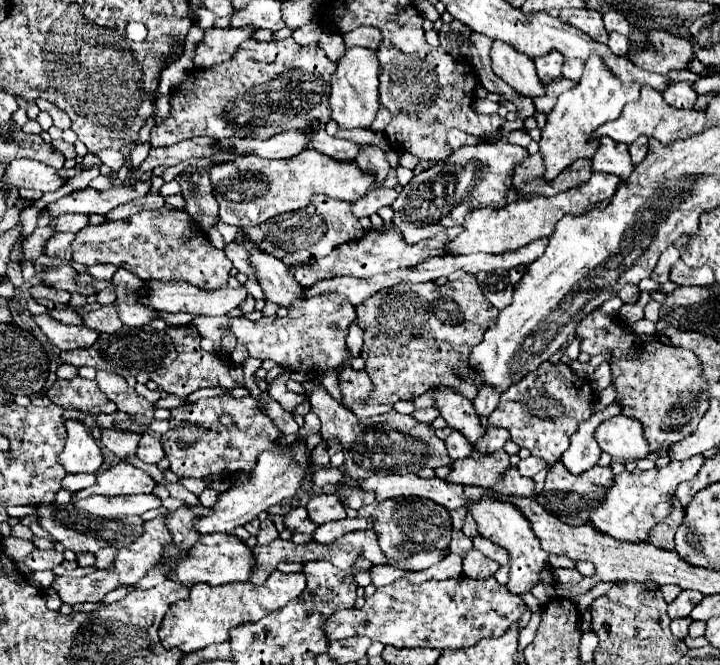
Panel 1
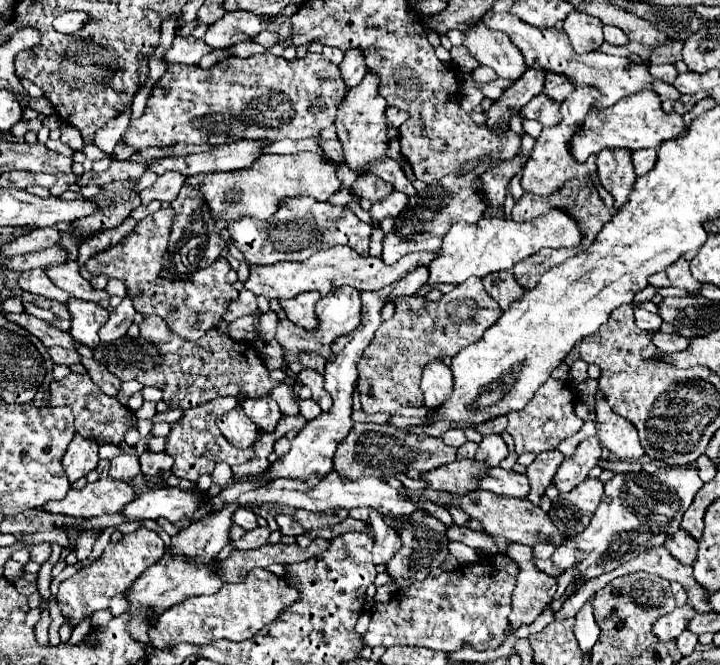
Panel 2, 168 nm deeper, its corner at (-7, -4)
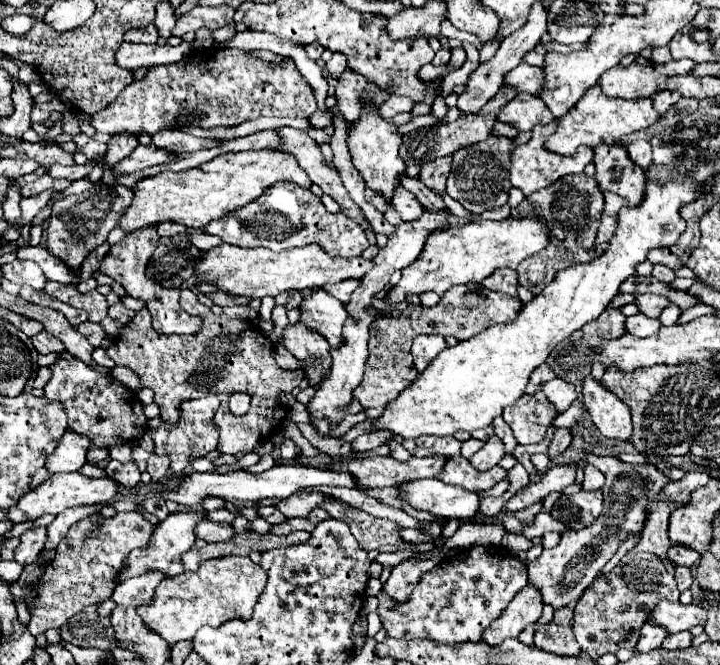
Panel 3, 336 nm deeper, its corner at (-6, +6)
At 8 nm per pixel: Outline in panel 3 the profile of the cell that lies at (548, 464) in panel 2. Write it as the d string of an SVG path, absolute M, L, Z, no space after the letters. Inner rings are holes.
M556 429L556 431L554 431L554 437L552 437L550 445L548 445L546 455L548 455L550 459L556 459L558 455L562 455L562 453L570 447L570 443L572 443L572 433L570 433L570 429Z

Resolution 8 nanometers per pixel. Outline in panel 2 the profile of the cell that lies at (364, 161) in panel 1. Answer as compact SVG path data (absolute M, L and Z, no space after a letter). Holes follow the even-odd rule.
M371 173L357 177L357 181L353 185L353 193L371 203L377 203L379 199L387 197L391 191L393 191L393 187L389 183L385 183L383 179L379 179L377 175L371 175Z

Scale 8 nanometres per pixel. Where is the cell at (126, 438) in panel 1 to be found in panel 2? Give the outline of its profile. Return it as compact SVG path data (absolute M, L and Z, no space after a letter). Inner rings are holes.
M121 453L119 457L115 457L111 461L111 469L109 475L113 479L121 479L121 481L133 481L139 475L139 457L131 455L131 453Z

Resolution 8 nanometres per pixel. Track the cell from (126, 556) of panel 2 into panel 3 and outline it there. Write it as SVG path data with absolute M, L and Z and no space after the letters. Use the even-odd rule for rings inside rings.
M134 511L116 513L110 519L102 519L96 513L72 525L56 549L54 561L44 567L44 575L34 583L38 599L34 607L30 607L30 633L40 635L46 629L62 627L74 613L82 611L86 605L102 603L104 599L112 597L112 591L118 585L116 579L126 567L128 553L136 547L146 547L152 533L154 525Z

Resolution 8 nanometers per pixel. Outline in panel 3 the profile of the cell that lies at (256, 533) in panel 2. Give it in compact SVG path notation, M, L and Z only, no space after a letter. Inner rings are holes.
M202 521L196 527L196 535L204 539L206 543L216 543L216 541L230 541L230 537L236 535L234 527L230 523L214 523L214 521Z

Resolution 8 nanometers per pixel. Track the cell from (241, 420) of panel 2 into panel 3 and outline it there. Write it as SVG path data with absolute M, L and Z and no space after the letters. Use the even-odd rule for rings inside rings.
M140 309L136 317L126 323L126 329L118 335L118 341L108 347L108 355L116 365L130 367L144 383L154 391L154 401L160 407L164 421L172 423L180 417L180 403L194 399L196 395L216 393L226 399L220 399L222 405L216 411L214 423L220 427L218 449L234 457L244 457L250 453L262 439L270 437L282 427L282 417L286 409L278 407L278 393L290 393L304 379L304 371L284 371L274 361L274 345L264 337L252 323L230 319L230 333L220 335L204 327L196 335L162 335L150 323L148 309ZM236 391L246 391L252 395L252 407L242 417L232 417L228 409L228 397Z

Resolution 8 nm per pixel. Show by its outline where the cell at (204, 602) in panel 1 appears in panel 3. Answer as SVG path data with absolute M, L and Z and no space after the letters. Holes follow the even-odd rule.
M222 557L204 561L196 573L184 571L178 577L164 579L154 593L152 605L142 605L138 615L160 637L174 645L184 639L192 639L202 625L218 627L232 619L250 619L258 597L266 587L266 571L250 557Z

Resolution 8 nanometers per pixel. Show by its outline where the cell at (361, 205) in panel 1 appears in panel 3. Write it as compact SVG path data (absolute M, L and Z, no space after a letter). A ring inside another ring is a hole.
M398 185L390 197L390 205L396 209L396 213L404 219L404 221L414 221L420 217L422 213L422 205L418 203L418 199L406 191L402 185Z

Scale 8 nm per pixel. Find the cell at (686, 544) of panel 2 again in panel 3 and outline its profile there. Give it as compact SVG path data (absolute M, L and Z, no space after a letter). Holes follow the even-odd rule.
M672 545L668 549L668 557L676 563L676 565L686 565L692 567L698 563L700 553L694 553L694 549L682 549L682 545Z

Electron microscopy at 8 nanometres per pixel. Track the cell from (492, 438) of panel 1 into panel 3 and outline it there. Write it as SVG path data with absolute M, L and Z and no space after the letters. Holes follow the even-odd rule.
M490 435L490 439L484 443L484 447L470 457L470 463L476 469L486 471L486 469L494 467L502 457L504 457L504 443L500 441L500 437Z

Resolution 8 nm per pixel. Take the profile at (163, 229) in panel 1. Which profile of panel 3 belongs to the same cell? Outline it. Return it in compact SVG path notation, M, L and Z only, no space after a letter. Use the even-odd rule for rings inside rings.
M150 225L150 229L136 229L134 233L128 233L120 243L114 243L110 247L110 251L106 253L106 257L102 259L100 271L110 275L114 281L122 283L122 287L126 289L126 293L130 297L136 297L140 301L146 303L150 315L152 315L152 325L158 333L166 333L166 335L194 335L198 333L198 329L202 329L202 317L190 315L186 313L178 299L180 299L180 287L174 289L162 289L162 285L150 281L146 277L146 265L148 265L148 257L152 257L154 249L158 247L160 235L158 235L158 225Z

